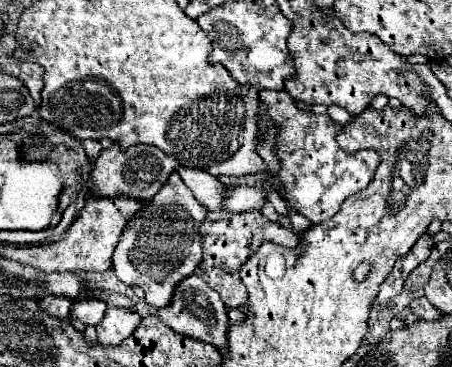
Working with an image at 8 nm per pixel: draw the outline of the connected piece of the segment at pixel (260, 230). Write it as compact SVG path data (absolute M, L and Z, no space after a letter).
M226 210L208 212L206 222L202 224L204 256L196 268L196 274L202 276L202 280L220 294L226 306L234 308L234 306L246 304L246 288L238 276L238 270L240 270L240 264L246 262L246 258L250 258L250 254L254 254L254 250L258 250L258 246L264 240L272 240L282 246L298 244L298 236L292 230L284 228L278 222L268 220L260 210L248 210L248 212L238 212L238 214L230 214Z

